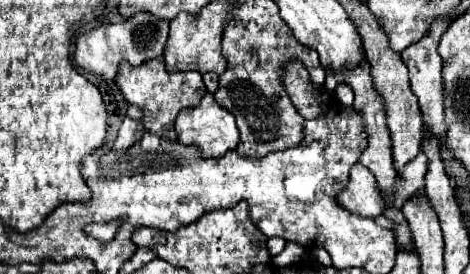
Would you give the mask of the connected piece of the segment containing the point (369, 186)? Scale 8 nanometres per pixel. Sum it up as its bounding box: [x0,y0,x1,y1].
[337,163,383,219]

